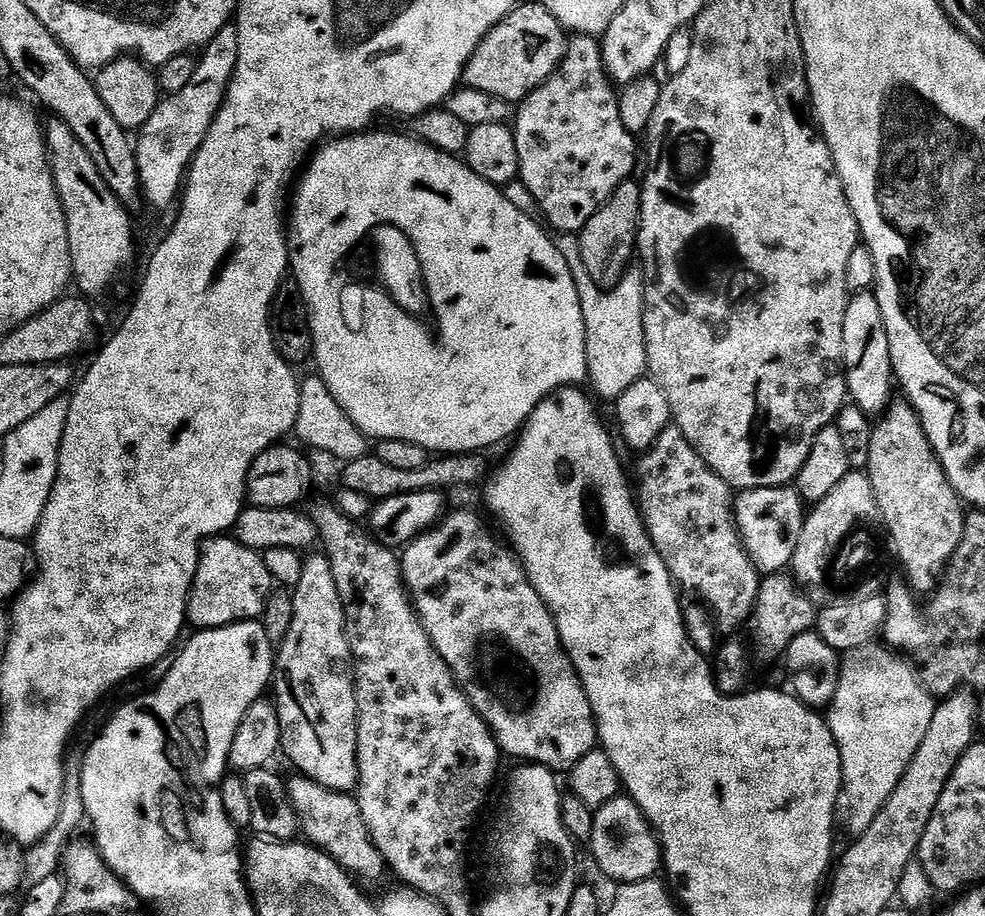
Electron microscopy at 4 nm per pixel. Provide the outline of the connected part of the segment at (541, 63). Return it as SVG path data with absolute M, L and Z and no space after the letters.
M517 3L514 11L506 14L480 39L480 44L463 65L463 83L468 83L474 91L484 96L519 102L537 85L548 80L564 56L565 47L565 31L541 3Z

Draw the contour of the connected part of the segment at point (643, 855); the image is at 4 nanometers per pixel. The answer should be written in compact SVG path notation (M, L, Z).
M620 794L595 809L594 812L594 830L590 841L592 847L592 856L596 859L596 864L612 880L620 880L621 885L646 880L657 875L658 869L662 864L662 849L659 839L645 816L640 813L640 807L637 806L627 795Z

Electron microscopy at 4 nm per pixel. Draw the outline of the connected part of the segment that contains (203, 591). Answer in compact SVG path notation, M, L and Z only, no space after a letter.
M227 535L211 537L199 545L196 575L186 597L186 620L193 629L221 628L245 619L248 603L259 588L270 584L264 557L252 548L246 548Z

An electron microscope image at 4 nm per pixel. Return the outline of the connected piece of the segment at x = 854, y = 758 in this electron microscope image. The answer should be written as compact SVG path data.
M863 646L843 653L840 661L840 681L826 712L826 723L832 734L832 742L839 753L839 775L842 781L840 800L842 816L844 812L844 828L852 838L863 834L870 822L874 822L890 794L894 794L902 774L910 766L918 746L922 744L922 738L926 736L930 718L936 709L933 697L924 691L913 669L899 655L884 648L880 650L872 647Z

